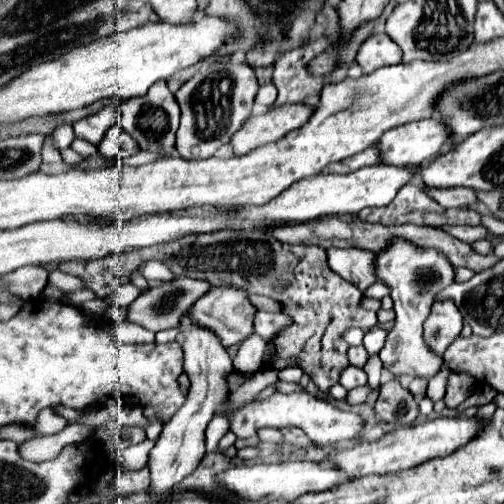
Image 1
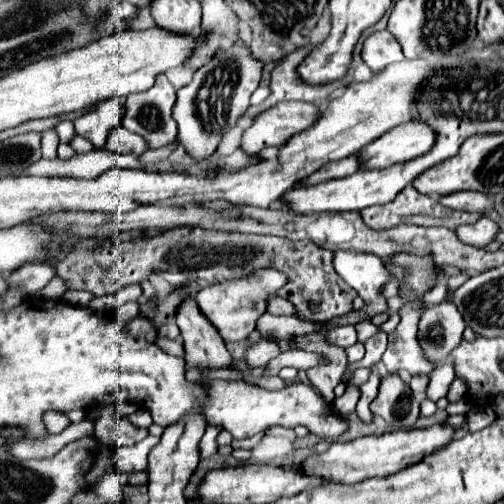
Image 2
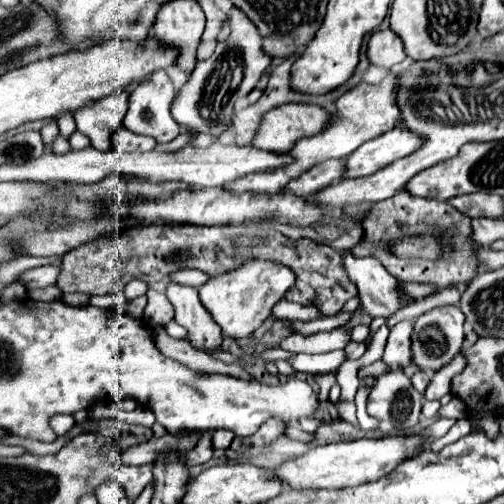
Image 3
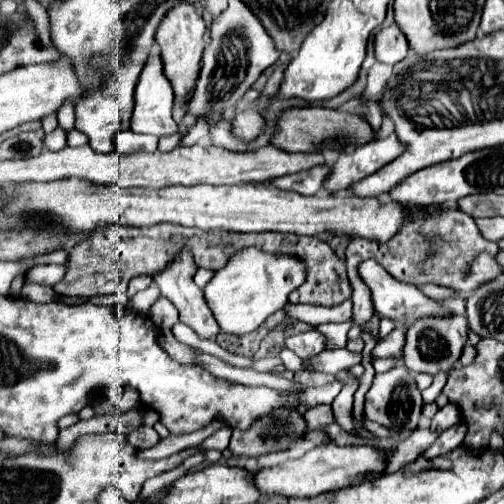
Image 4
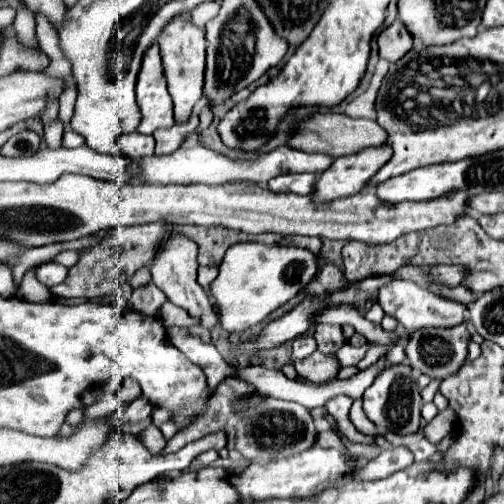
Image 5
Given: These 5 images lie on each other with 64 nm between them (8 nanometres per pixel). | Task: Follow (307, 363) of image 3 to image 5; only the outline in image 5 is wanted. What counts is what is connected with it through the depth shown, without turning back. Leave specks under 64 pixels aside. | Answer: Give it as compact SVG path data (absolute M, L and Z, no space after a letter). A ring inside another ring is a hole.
M370 344L360 346L360 348L356 348L356 346L342 346L342 348L336 352L336 360L338 360L338 364L340 364L340 366L358 364L358 362L364 358L368 346L370 346Z

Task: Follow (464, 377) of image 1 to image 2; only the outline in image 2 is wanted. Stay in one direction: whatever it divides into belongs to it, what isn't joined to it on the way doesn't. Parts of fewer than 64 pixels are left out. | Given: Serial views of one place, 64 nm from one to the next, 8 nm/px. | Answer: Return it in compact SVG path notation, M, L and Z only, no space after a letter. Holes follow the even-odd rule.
M456 378L456 380L450 384L450 390L448 390L448 394L446 394L448 402L458 402L458 400L462 400L462 398L466 398L466 396L468 396L468 388L466 388L464 380Z

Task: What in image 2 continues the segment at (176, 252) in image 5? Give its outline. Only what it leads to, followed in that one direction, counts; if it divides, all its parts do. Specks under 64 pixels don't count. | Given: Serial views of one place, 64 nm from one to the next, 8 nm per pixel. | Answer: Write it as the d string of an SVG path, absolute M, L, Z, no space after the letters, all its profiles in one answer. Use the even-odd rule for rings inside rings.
M190 298L176 314L176 324L182 332L186 368L218 370L232 366L232 356L226 350L222 336L196 308L194 298Z

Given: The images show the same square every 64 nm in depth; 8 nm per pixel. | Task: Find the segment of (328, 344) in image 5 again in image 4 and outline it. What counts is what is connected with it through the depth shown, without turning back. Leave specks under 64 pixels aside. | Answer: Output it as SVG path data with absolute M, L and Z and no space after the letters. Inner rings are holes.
M408 204L410 212L426 212L426 216L408 216L400 228L400 232L396 232L396 236L392 236L392 240L388 240L386 244L380 244L380 242L374 242L374 240L364 240L364 238L354 238L350 240L348 248L346 248L346 264L348 264L348 278L352 282L352 296L353 303L352 318L348 322L322 324L318 326L318 330L328 338L328 350L334 350L334 348L342 348L346 346L346 336L348 336L348 330L354 328L354 326L366 326L372 316L374 316L374 309L372 304L372 298L369 288L364 284L360 276L356 276L356 266L368 258L372 260L378 260L394 278L398 280L404 280L404 282L410 282L410 284L426 284L426 282L434 282L434 284L440 284L440 286L446 286L446 288L452 288L456 290L460 296L470 296L480 284L496 278L500 274L500 266L496 264L494 254L496 254L496 246L486 242L476 224L474 224L474 218L460 212L458 208L450 208L450 206L444 206L444 204L436 204L436 206L414 206L414 204ZM432 240L442 240L446 244L440 244L440 246L448 246L450 242L454 244L454 252L458 250L458 260L448 260L448 264L442 264L442 276L434 276L426 264L422 264L426 258L430 258L434 254L434 244L430 244Z

